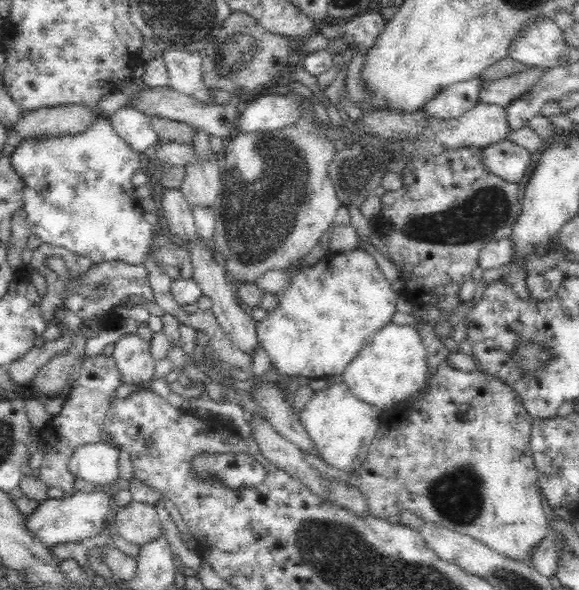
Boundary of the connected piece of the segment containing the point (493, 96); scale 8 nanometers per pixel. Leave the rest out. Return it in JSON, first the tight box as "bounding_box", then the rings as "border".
{"bounding_box":[478,66,545,107],"border":[[[528,66],[521,72],[487,83],[478,95],[480,102],[505,107],[512,100],[524,95],[543,75],[545,68]]]}

